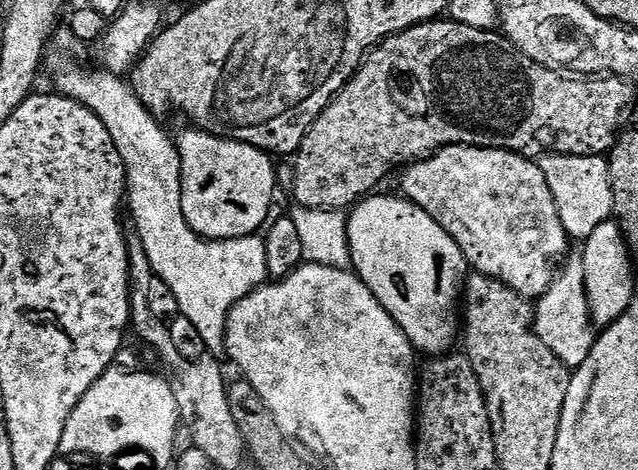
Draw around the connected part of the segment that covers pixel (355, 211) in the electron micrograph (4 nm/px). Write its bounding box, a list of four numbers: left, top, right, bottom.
[346,195,468,355]

